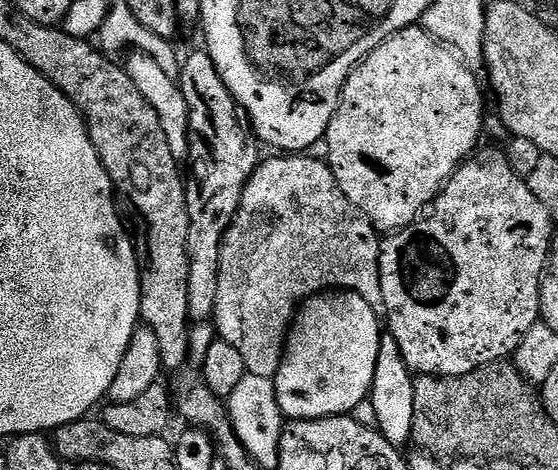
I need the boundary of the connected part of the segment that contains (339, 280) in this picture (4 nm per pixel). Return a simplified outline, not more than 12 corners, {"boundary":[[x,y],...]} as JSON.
{"boundary":[[272,155],[226,231],[214,324],[275,378],[325,291],[384,312],[381,234],[327,160]]}

